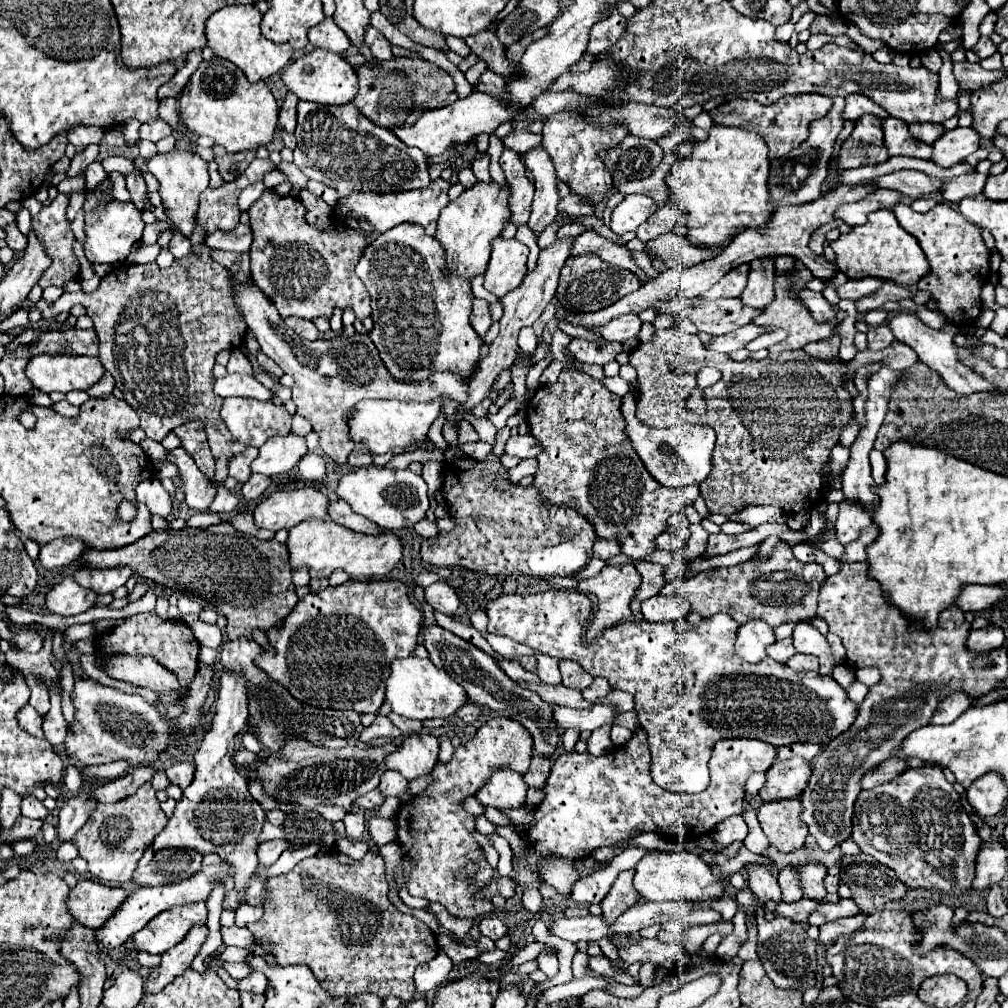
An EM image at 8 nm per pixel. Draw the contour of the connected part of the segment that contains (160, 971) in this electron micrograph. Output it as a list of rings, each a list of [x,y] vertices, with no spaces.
[[[197,925],[193,927],[185,939],[171,947],[169,951],[163,953],[163,959],[159,963],[159,967],[155,967],[145,983],[145,991],[153,993],[153,991],[161,991],[165,985],[169,985],[177,975],[181,975],[197,957],[197,953],[201,951],[205,939],[209,935],[207,925]]]

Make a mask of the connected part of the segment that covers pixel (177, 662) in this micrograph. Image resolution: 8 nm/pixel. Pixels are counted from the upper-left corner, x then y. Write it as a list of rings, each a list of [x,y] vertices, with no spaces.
[[[153,611],[149,613],[139,613],[129,617],[123,625],[113,627],[111,631],[107,631],[105,635],[101,635],[99,639],[95,639],[95,649],[101,657],[117,657],[117,655],[133,655],[133,657],[145,657],[145,655],[153,655],[157,659],[157,663],[165,665],[167,671],[173,671],[173,675],[177,675],[177,681],[181,683],[181,691],[167,691],[157,695],[159,703],[155,703],[157,711],[161,711],[161,715],[167,715],[167,705],[175,705],[179,703],[183,691],[187,691],[189,683],[193,681],[195,673],[197,673],[197,665],[199,665],[199,643],[193,637],[191,629],[175,619],[175,621],[161,621]]]

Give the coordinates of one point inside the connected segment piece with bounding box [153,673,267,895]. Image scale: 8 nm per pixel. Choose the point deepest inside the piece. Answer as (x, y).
(216, 814)

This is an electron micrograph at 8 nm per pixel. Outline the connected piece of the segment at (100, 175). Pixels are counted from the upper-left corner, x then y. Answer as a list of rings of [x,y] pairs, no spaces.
[[[91,163],[87,169],[85,169],[85,179],[87,179],[87,189],[93,189],[95,185],[99,185],[103,179],[107,177],[107,173],[103,171],[101,163]]]

